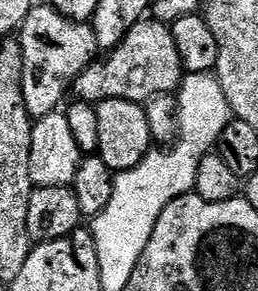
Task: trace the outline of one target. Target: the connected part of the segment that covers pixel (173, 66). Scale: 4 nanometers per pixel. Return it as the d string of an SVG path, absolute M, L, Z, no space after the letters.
M151 18L138 21L118 47L105 56L108 56L105 60L97 59L89 64L75 80L74 92L81 101L95 106L103 100L148 102L164 93L175 93L186 75L171 27Z

